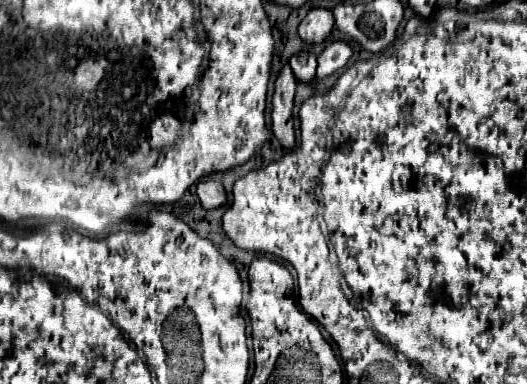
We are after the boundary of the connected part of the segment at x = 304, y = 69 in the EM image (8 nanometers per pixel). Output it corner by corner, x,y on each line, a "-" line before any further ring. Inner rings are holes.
299,52
299,54
293,54
289,58
289,66
295,74
295,78
299,82
311,82
315,78
315,68
317,68
317,58
313,52

